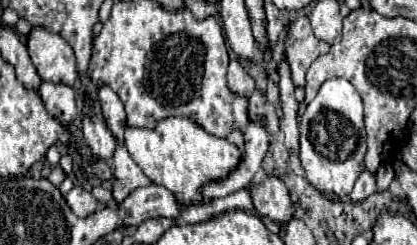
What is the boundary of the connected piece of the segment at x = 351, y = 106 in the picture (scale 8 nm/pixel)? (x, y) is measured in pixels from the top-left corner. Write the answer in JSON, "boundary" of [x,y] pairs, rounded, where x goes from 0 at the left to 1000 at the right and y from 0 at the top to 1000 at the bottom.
{"boundary":[[[827,318],[779,327],[760,392],[736,424],[722,522],[722,669],[731,727],[765,784],[799,784],[803,800],[832,800],[871,686],[875,514],[871,514],[871,416],[847,343]]]}

